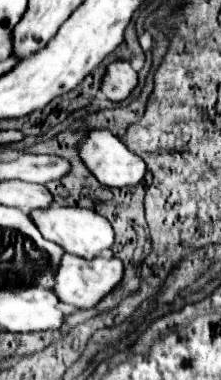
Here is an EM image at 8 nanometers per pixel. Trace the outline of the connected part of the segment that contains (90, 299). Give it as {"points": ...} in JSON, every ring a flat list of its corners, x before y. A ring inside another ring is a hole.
{"points":[[64,254,62,266,58,268,58,282,54,286,54,292,58,298,62,298,64,304,70,304,78,310,94,308,104,296,108,296,124,278,124,264,120,258,96,258,96,262,86,262,84,258]]}

